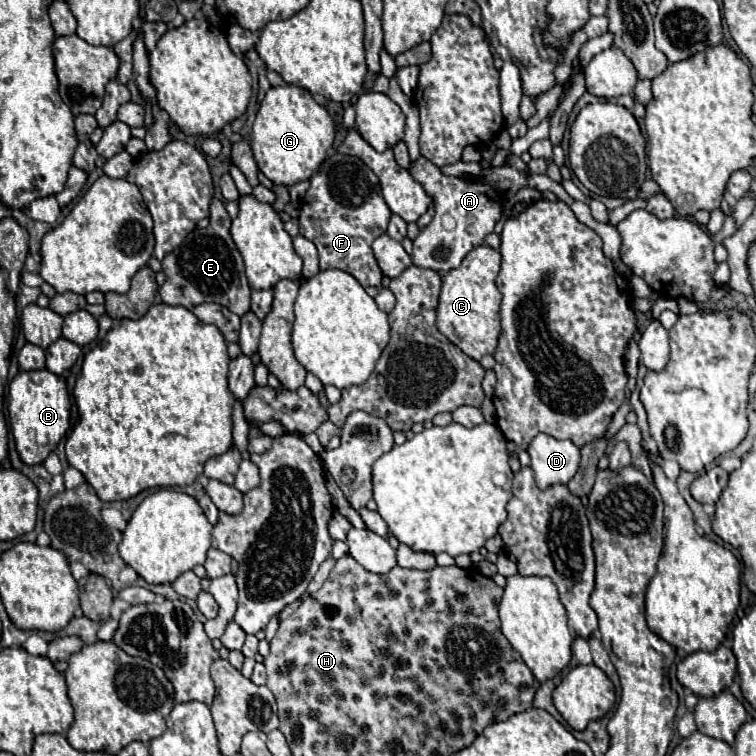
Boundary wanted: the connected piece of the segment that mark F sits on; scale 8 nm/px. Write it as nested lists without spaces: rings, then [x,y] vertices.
[[[333,153],[317,173],[311,175],[311,187],[301,201],[301,235],[315,243],[321,269],[341,269],[351,273],[363,287],[381,287],[381,269],[371,251],[373,239],[387,231],[391,211],[379,191],[377,175],[357,157]]]

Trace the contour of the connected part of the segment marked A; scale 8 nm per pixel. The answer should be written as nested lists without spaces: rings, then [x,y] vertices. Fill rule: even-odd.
[[[421,157],[411,169],[411,175],[423,185],[425,191],[435,199],[435,215],[431,223],[417,235],[413,241],[413,263],[425,269],[435,271],[449,271],[461,265],[463,257],[477,245],[485,241],[489,233],[493,233],[495,223],[501,219],[501,201],[493,187],[473,181],[473,179],[459,179],[447,177],[439,171],[437,165],[429,163],[429,159]],[[443,215],[451,215],[457,223],[455,229],[447,231],[443,227]]]

